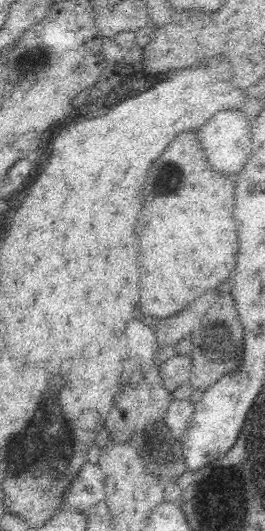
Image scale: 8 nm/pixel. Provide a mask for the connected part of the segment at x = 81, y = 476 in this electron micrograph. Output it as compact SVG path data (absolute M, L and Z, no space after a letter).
M85 462L63 494L63 510L88 511L106 501L105 473L99 465Z

